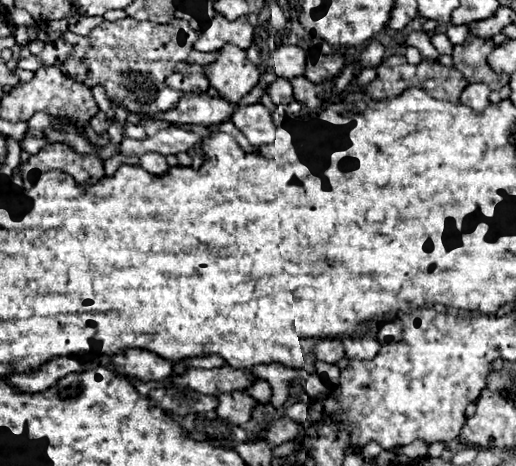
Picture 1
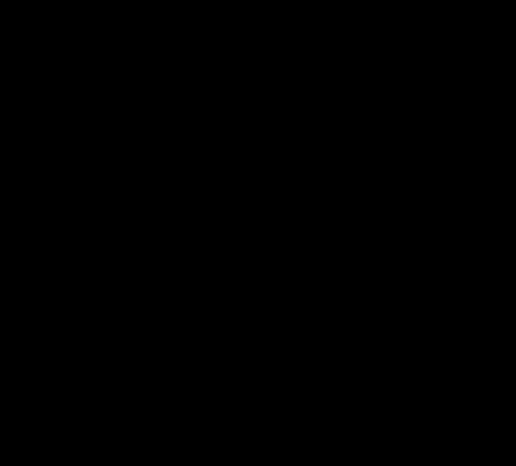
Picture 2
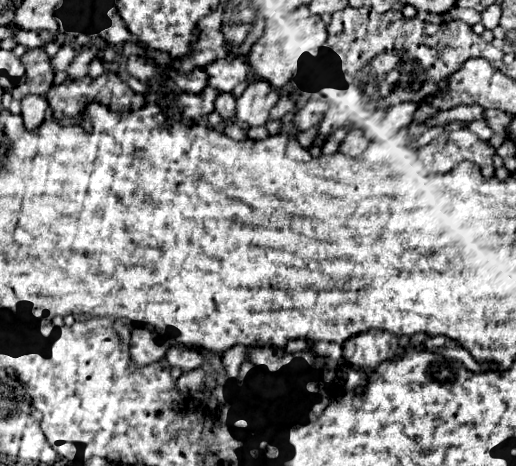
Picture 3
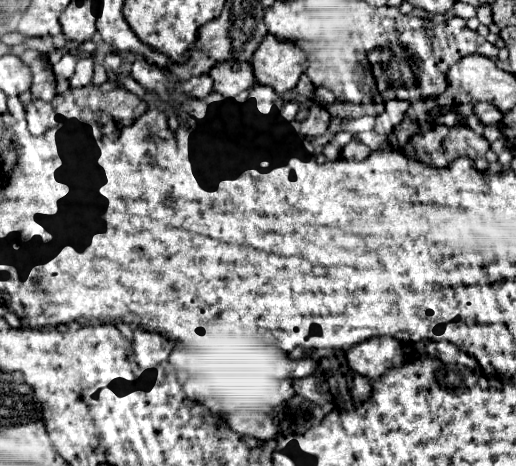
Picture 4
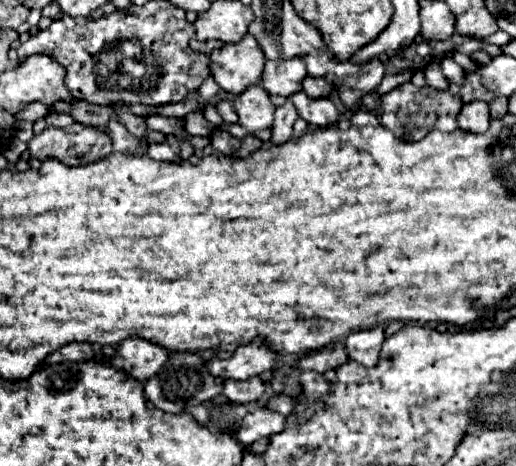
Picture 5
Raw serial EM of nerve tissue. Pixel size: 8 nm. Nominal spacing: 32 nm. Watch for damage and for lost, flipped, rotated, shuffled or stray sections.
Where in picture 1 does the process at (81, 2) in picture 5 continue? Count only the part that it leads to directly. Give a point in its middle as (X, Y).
(93, 4)

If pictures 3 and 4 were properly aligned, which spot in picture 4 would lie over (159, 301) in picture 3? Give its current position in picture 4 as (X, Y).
(164, 306)

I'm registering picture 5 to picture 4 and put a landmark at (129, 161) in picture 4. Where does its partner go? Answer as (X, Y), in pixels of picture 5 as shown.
(386, 161)

